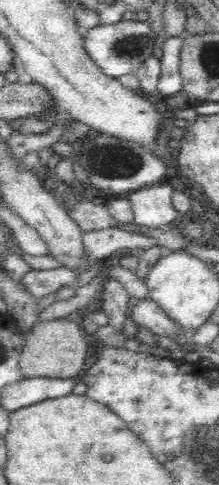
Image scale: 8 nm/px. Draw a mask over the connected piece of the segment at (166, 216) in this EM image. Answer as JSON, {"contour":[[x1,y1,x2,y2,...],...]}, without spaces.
{"contour":[[168,179,127,194,131,201,134,222,144,227,163,228,172,224,178,211,173,206,173,191,179,185,168,185]]}

